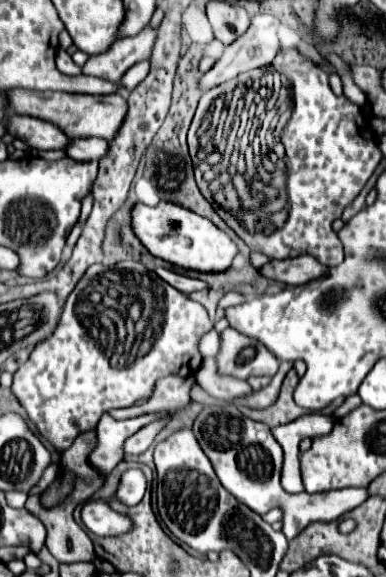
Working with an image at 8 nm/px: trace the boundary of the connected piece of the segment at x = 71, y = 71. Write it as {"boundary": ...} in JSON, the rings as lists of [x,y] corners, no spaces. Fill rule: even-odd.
{"boundary":[[[59,51],[57,57],[55,57],[55,63],[57,63],[57,69],[65,75],[81,75],[81,67],[77,67],[71,59],[71,55],[67,51]]]}

